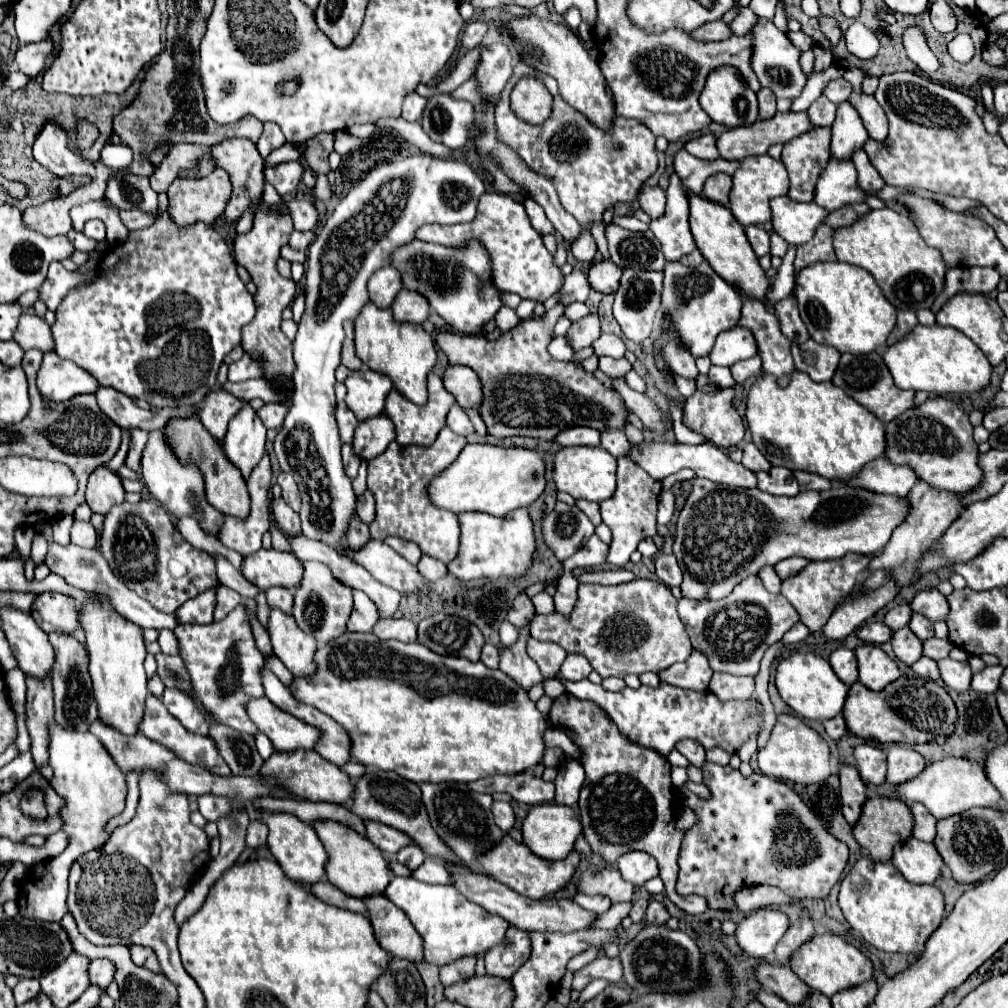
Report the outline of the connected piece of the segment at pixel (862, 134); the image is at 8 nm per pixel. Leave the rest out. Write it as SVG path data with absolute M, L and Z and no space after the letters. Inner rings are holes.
M850 102L840 104L836 120L832 124L832 144L830 144L832 158L852 160L854 152L862 150L866 140L868 140L868 132L858 112L850 106Z

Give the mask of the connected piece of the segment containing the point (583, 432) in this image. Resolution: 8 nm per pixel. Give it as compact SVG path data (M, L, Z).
M586 426L566 428L560 432L560 436L556 436L554 442L560 446L600 446L600 432Z

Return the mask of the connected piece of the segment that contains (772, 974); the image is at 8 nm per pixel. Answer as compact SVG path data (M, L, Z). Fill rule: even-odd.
M762 964L756 968L756 978L762 982L766 990L772 990L776 996L786 1000L790 1006L806 1004L812 994L810 986L798 980L798 976L788 966L778 964Z

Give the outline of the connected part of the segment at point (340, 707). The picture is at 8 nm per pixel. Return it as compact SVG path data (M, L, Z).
M346 632L344 636L340 636L340 640L334 640L332 644L324 644L318 648L316 652L316 664L318 664L318 674L308 678L308 680L298 680L294 678L292 684L292 694L296 696L296 700L316 706L320 712L328 714L330 718L334 718L338 724L344 724L344 728L348 728L348 734L352 736L352 758L362 762L364 766L374 766L380 770L392 770L398 772L400 776L404 776L410 782L474 782L480 778L488 778L494 774L520 774L526 772L530 768L534 768L536 764L542 762L544 752L546 752L546 744L544 744L544 732L550 728L548 716L542 714L536 704L528 698L528 692L518 686L512 678L504 676L502 670L490 670L486 668L482 662L470 662L466 658L452 658L452 656L440 656L428 648L424 648L422 644L414 642L414 644L404 644L404 642L396 642L396 640L388 640L382 642L378 640L372 632L366 634L356 634L356 632Z

